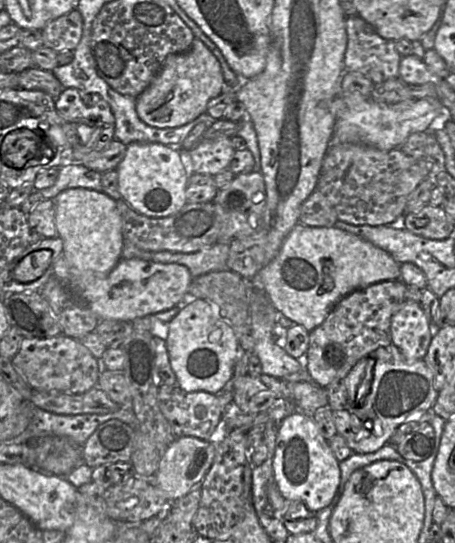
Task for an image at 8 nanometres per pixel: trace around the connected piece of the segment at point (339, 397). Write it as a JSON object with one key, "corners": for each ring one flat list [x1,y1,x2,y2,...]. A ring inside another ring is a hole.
{"corners":[[392,343,379,347,370,357,375,359,373,381,362,405,356,405,350,397,345,378,335,378,325,387,337,434,359,454,373,453,386,445,398,426,416,412,430,411,438,396,432,372,424,359,406,360]]}

